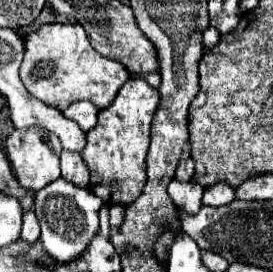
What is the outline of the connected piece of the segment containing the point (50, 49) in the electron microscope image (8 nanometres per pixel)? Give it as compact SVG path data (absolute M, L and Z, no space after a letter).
M47 23L25 37L25 57L21 65L21 81L27 91L43 103L65 109L75 101L91 101L97 109L105 109L117 91L129 79L129 71L107 57L101 57L89 43L79 23Z

